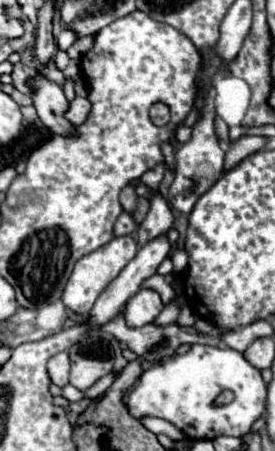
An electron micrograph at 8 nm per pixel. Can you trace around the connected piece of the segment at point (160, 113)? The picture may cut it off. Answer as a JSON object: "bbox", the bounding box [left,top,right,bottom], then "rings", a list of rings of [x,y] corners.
{"bbox":[151,104,169,126],"rings":[[[161,104],[153,106],[151,108],[151,118],[153,118],[153,122],[157,126],[165,126],[169,122],[169,108],[167,106],[161,106]]]}

